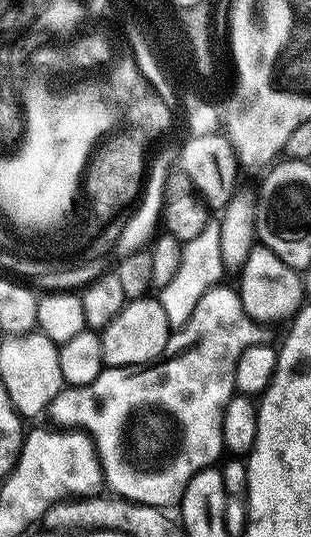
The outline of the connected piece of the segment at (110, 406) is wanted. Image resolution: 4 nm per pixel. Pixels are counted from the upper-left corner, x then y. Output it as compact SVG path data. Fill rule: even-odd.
M222 283L207 291L191 319L176 331L170 332L165 352L156 361L140 367L106 367L90 385L62 388L51 406L51 414L58 426L76 427L89 434L97 446L101 459L101 472L106 486L114 494L128 501L158 507L176 506L181 500L193 474L218 464L217 456L223 453L223 411L235 396L235 363L247 347L266 340L266 326L255 323L247 315L236 288L228 289Z

